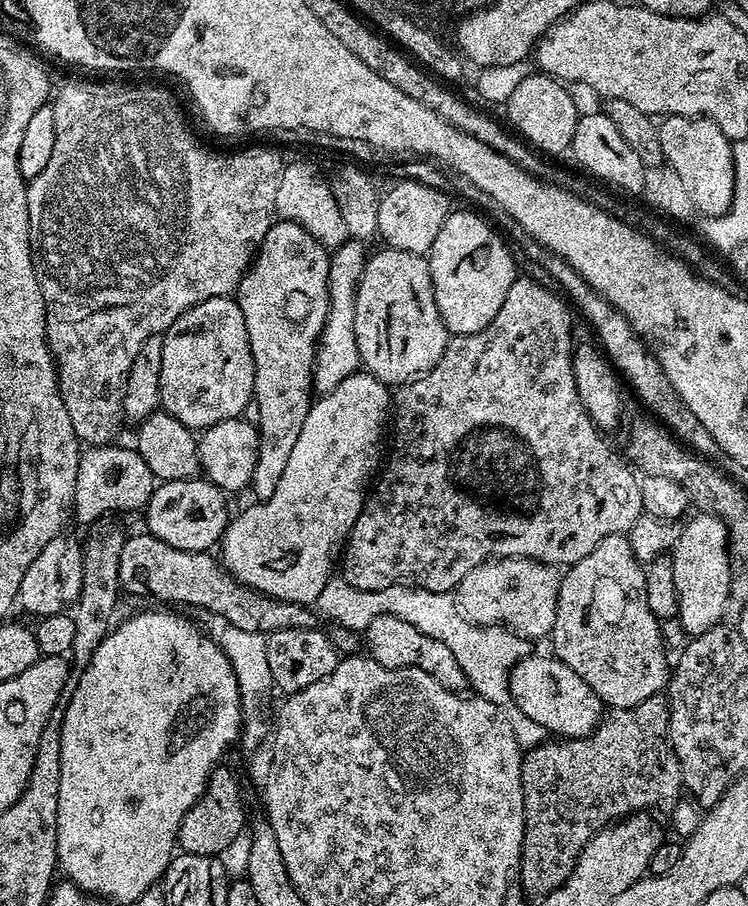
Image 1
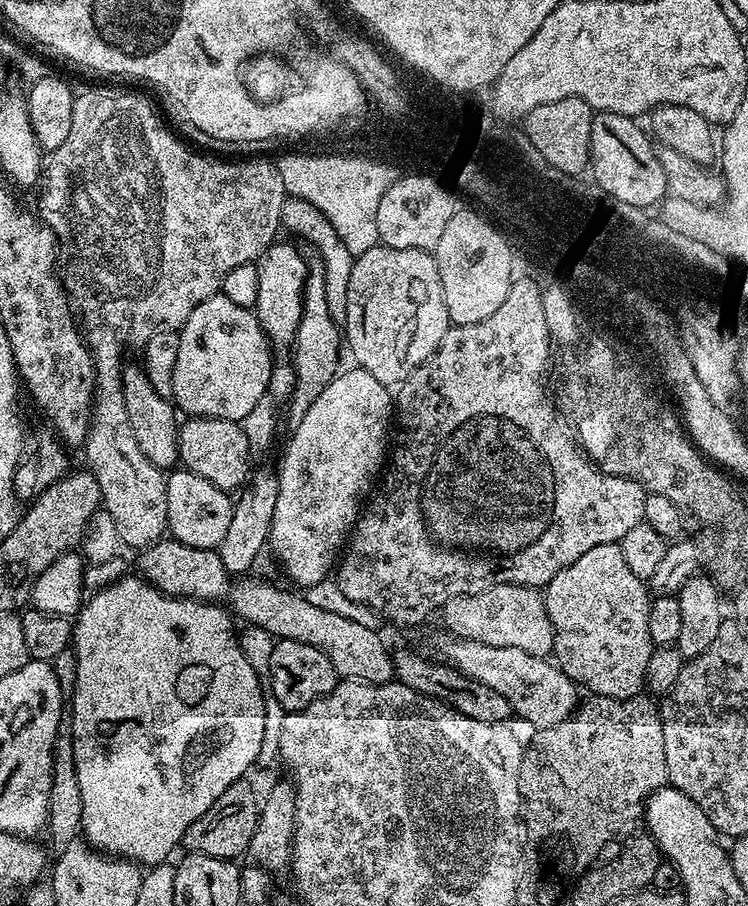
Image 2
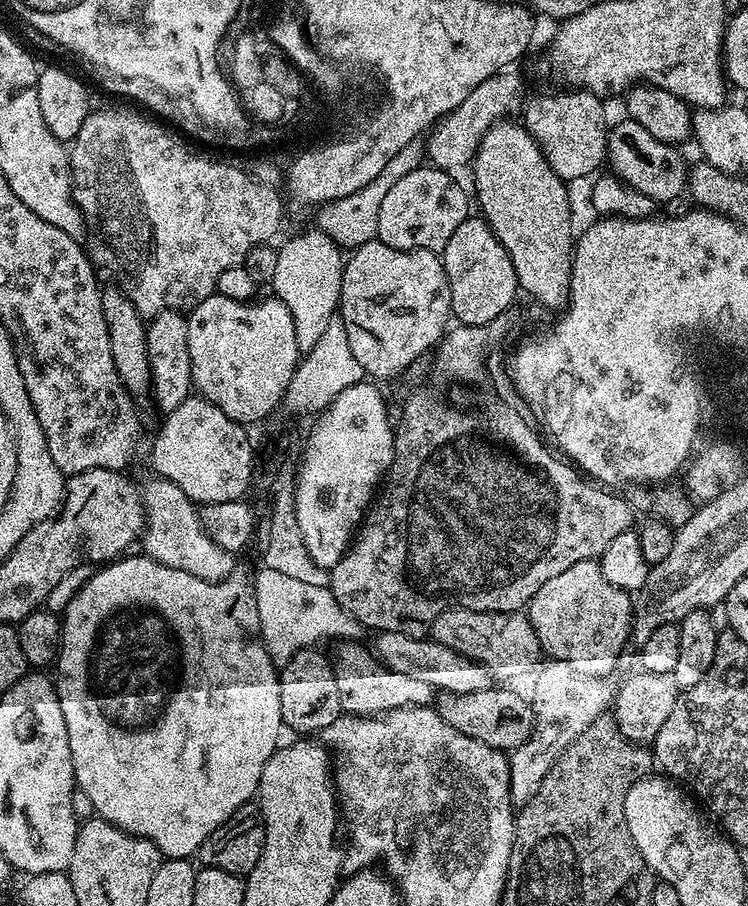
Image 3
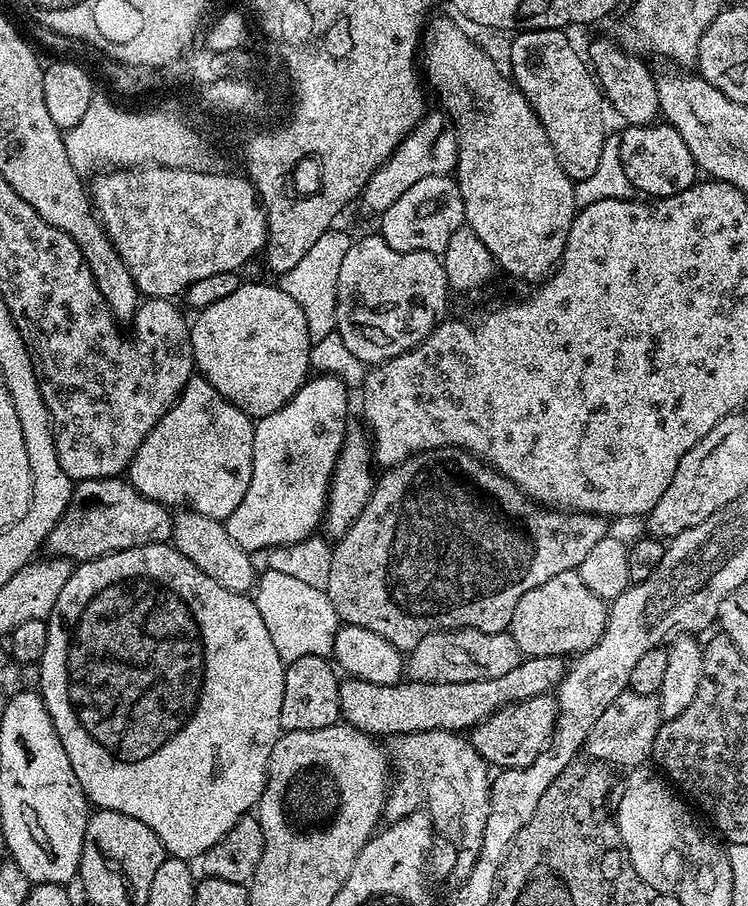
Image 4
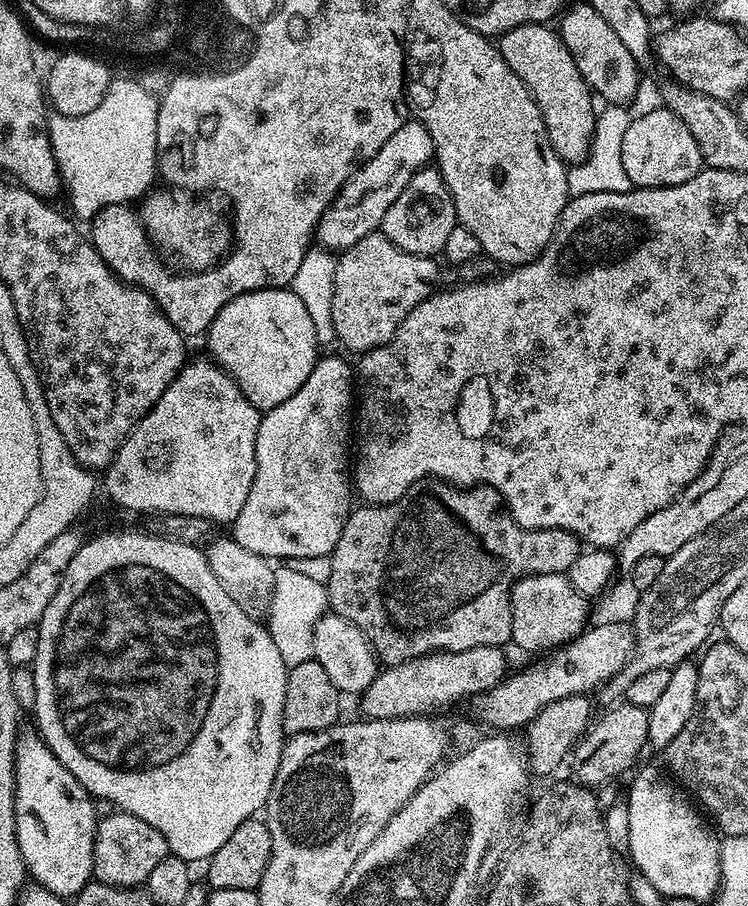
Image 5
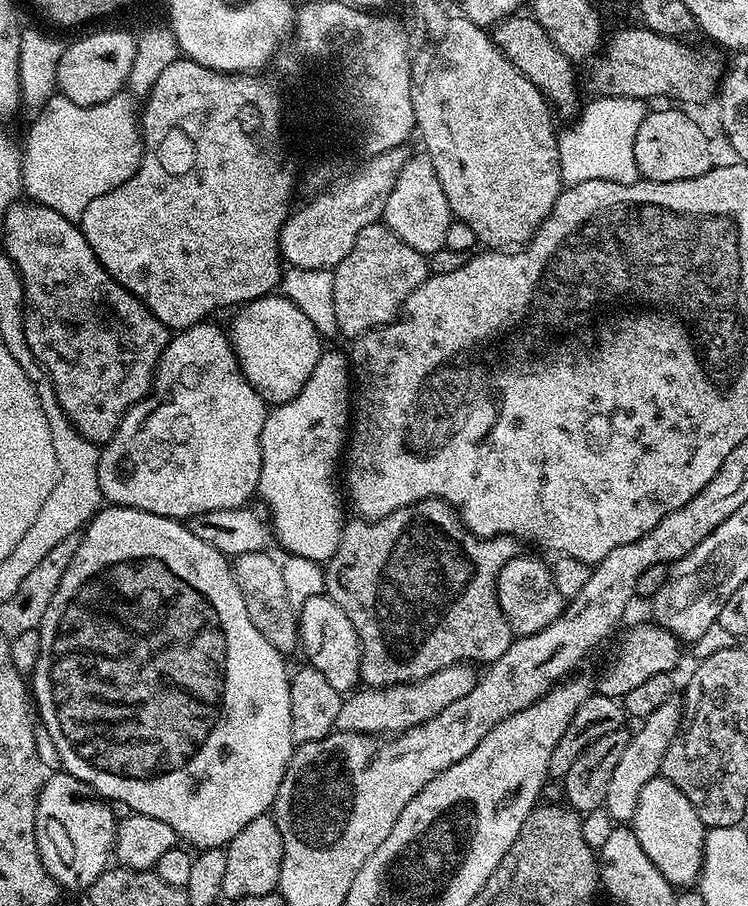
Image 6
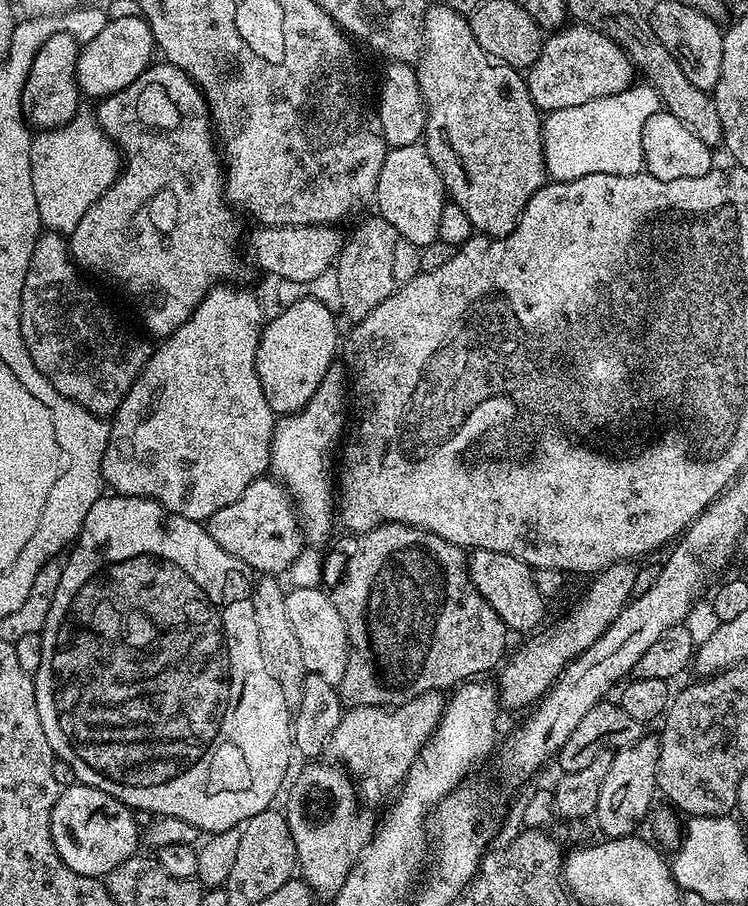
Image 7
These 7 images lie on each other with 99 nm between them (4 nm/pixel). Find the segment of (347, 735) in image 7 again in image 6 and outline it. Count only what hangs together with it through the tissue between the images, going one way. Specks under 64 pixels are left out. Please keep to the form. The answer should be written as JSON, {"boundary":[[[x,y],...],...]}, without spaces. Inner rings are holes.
{"boundary":[[[471,664],[446,666],[438,674],[430,674],[409,684],[395,684],[389,688],[361,687],[345,695],[340,702],[336,728],[342,732],[366,732],[369,734],[395,734],[419,724],[425,724],[436,714],[442,714],[450,702],[458,702],[474,690],[478,672]],[[361,691],[361,692],[360,692]]]}

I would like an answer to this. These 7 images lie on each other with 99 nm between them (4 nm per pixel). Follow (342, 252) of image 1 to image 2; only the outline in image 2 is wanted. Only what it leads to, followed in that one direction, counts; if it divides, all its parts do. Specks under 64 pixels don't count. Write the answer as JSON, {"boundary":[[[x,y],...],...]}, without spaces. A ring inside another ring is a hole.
{"boundary":[[[316,278],[316,281],[314,280],[305,289],[304,314],[296,331],[294,345],[294,353],[296,352],[296,360],[294,359],[296,386],[292,389],[290,397],[290,403],[292,403],[292,417],[290,420],[293,425],[302,422],[302,418],[306,414],[306,410],[310,410],[314,398],[318,398],[318,394],[322,394],[322,390],[326,390],[326,386],[330,386],[330,382],[342,368],[342,365],[340,365],[342,332],[330,316],[323,279]]]}

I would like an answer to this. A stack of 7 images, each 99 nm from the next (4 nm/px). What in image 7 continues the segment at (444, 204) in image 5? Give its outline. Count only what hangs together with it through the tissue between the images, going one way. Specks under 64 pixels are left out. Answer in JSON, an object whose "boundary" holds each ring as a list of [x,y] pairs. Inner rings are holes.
{"boundary":[[[423,143],[389,148],[374,197],[375,211],[418,250],[438,240],[438,221],[446,203],[444,183]]]}

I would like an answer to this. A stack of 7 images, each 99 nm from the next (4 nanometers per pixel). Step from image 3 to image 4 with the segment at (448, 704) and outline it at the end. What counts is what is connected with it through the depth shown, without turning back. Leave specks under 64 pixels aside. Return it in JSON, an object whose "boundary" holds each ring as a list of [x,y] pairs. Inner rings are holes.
{"boundary":[[[555,695],[535,696],[498,709],[491,718],[471,729],[470,739],[474,750],[478,750],[480,757],[493,769],[525,768],[548,747],[559,713],[560,705],[557,704]]]}

